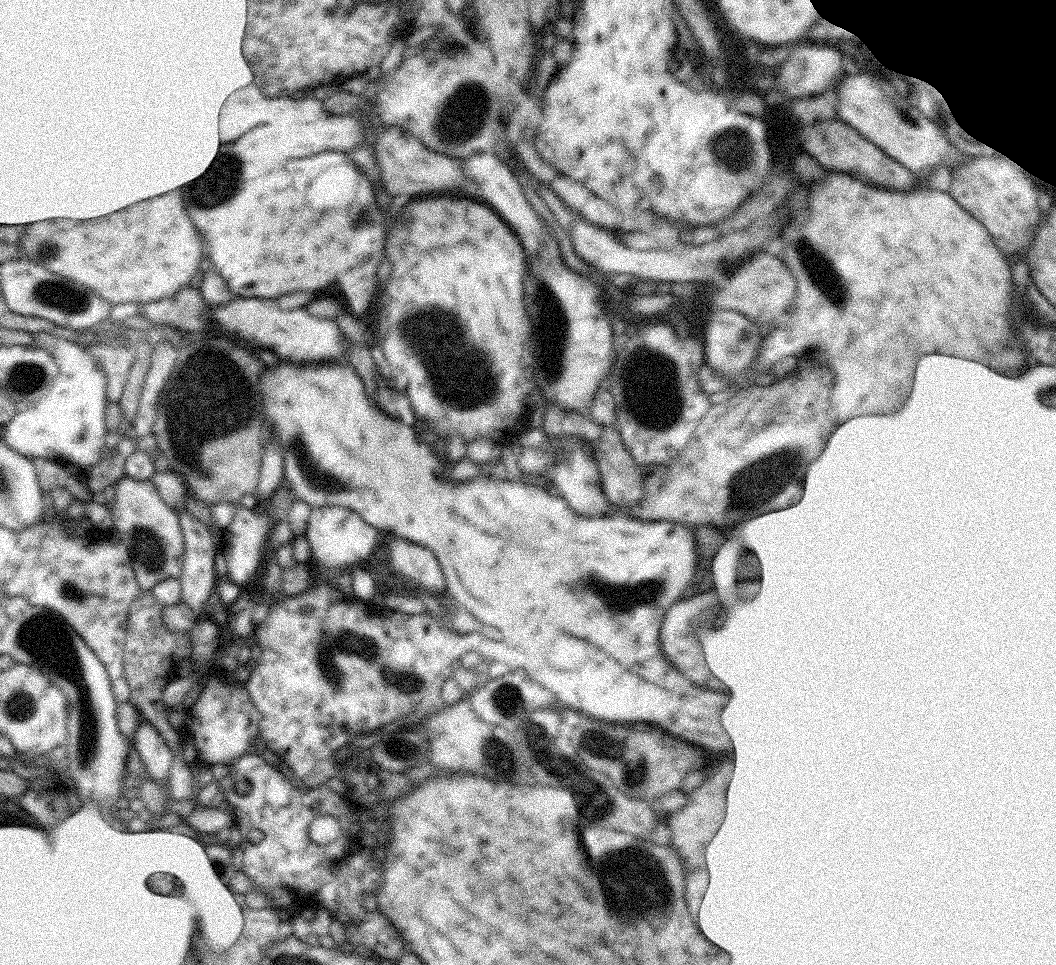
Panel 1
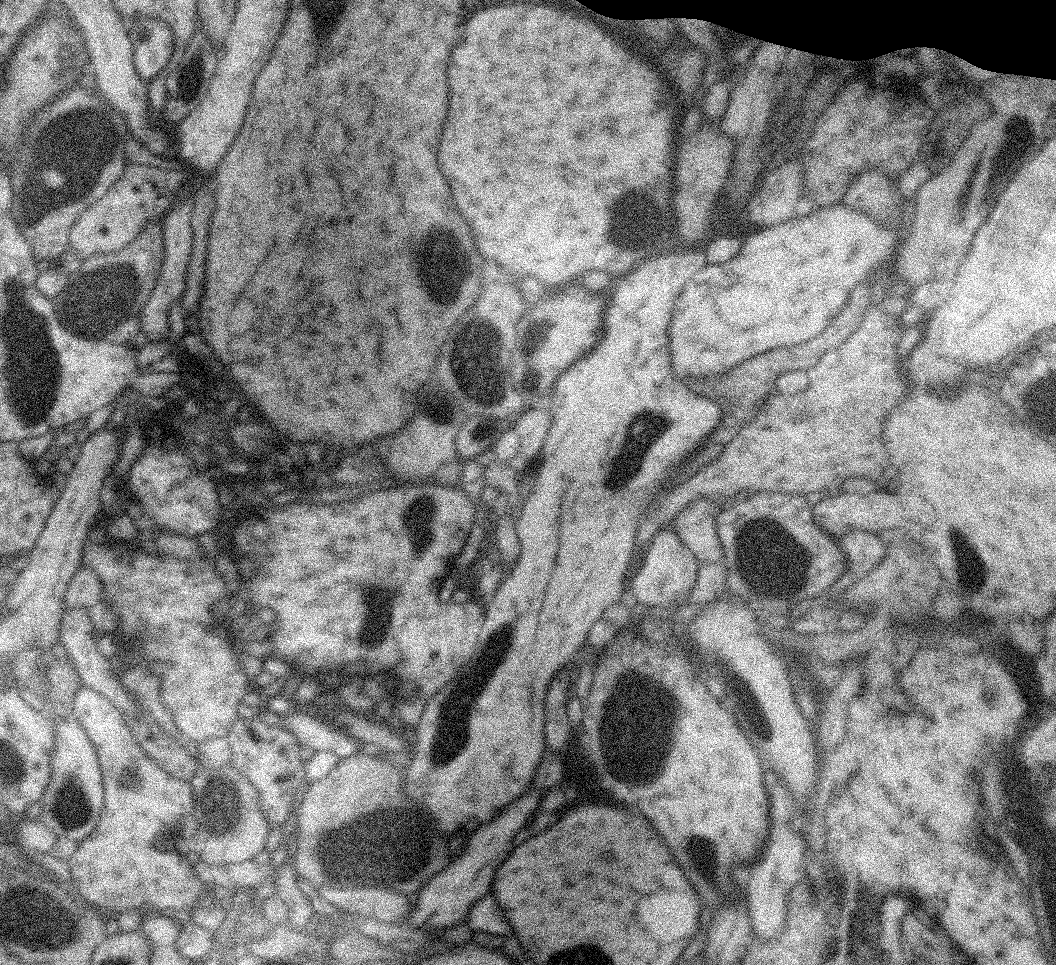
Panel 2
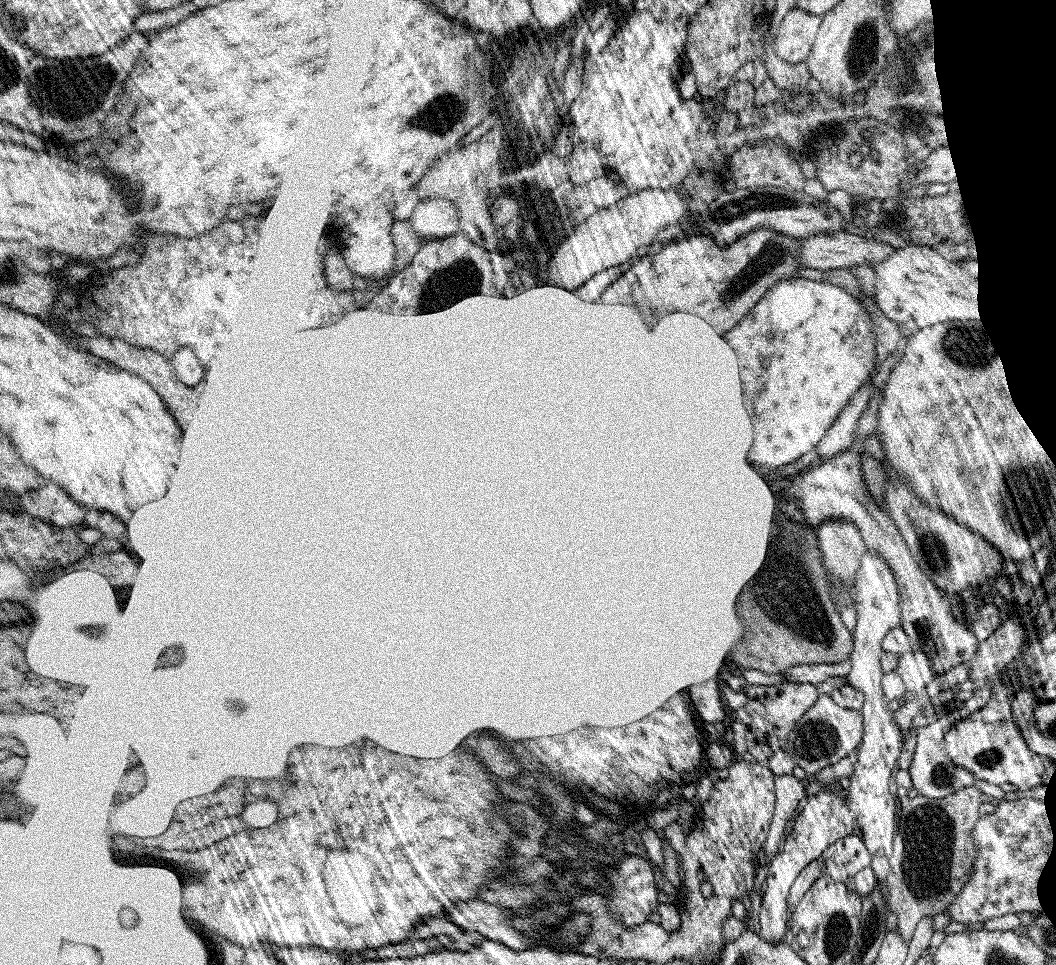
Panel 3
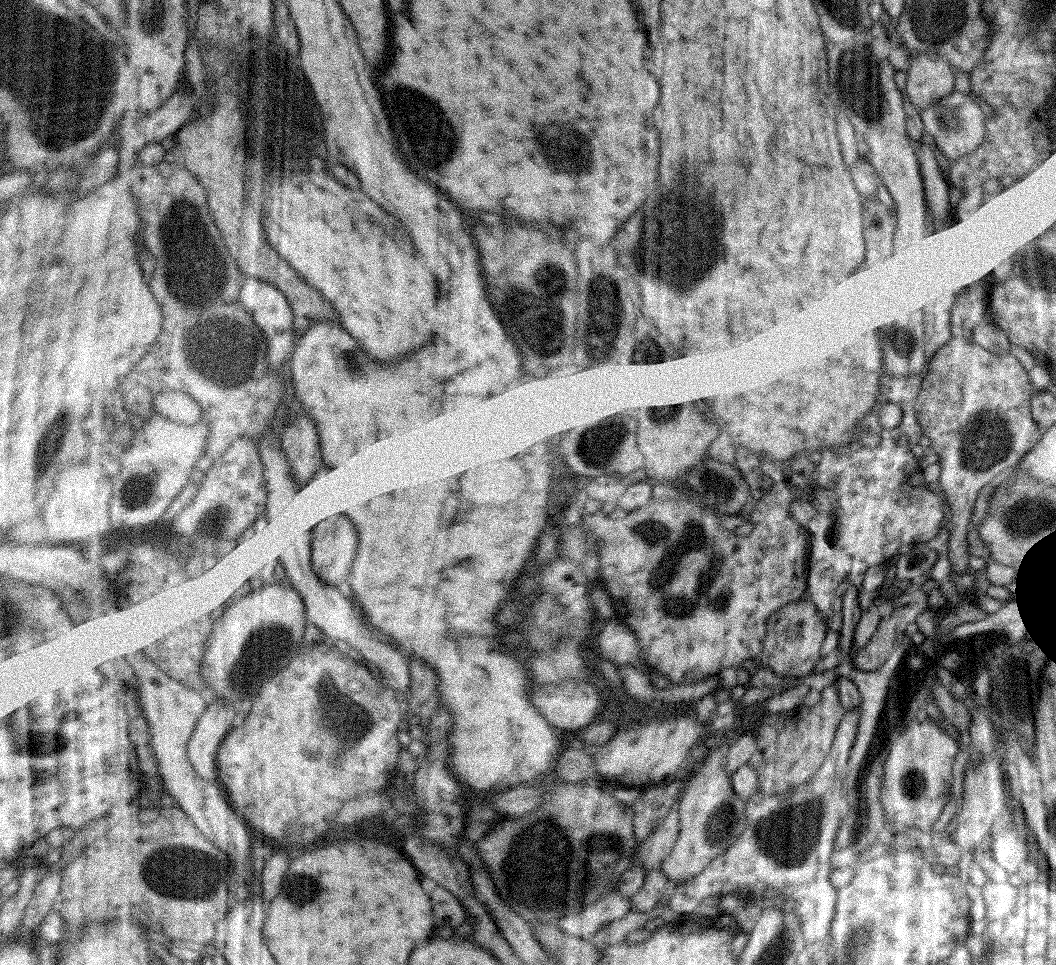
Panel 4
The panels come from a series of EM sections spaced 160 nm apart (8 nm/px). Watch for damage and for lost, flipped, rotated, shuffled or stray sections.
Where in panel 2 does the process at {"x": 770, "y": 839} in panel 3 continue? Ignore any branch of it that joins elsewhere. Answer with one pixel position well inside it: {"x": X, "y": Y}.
{"x": 76, "y": 634}

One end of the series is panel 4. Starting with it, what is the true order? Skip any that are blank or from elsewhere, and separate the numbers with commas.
4, 1, 2, 3

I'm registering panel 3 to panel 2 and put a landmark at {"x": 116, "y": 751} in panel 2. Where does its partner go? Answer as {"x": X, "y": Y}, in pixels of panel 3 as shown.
{"x": 801, "y": 844}

